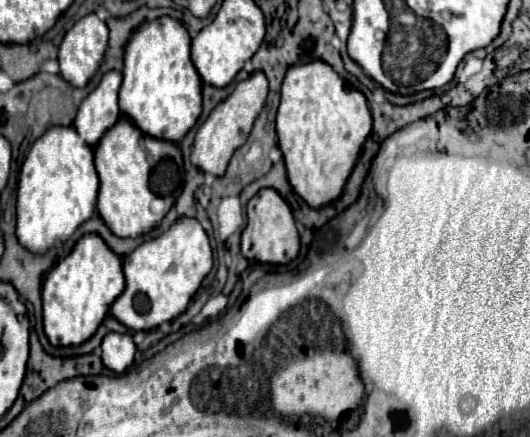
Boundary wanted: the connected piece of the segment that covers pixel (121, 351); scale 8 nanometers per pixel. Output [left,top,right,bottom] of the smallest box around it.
[101,332,135,374]

